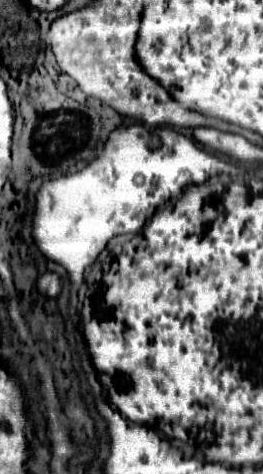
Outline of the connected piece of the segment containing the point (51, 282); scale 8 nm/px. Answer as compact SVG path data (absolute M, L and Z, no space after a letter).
M45 272L37 278L37 290L45 296L45 298L55 298L61 292L61 280L57 274Z

